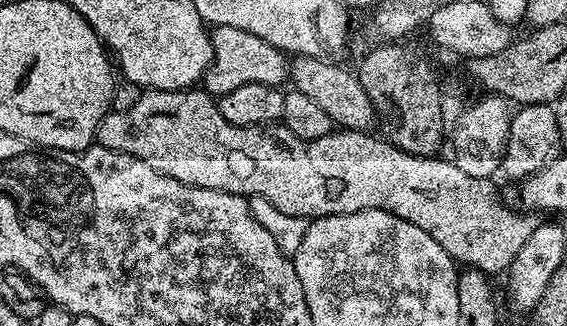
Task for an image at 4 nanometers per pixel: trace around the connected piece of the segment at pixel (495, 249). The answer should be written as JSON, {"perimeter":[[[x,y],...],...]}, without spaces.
{"perimeter":[[[146,90],[143,91],[142,97],[136,102],[136,106],[132,106],[132,110],[127,112],[111,110],[107,112],[98,127],[96,140],[101,147],[108,150],[116,150],[120,154],[132,154],[132,158],[140,158],[140,162],[148,162],[148,166],[152,166],[152,170],[156,170],[176,182],[184,182],[188,186],[196,186],[197,188],[220,190],[221,192],[247,198],[251,196],[268,198],[268,202],[272,202],[272,206],[276,206],[276,210],[284,210],[284,214],[292,214],[303,218],[317,218],[319,216],[356,214],[357,212],[372,210],[373,208],[384,210],[396,218],[404,218],[408,222],[412,222],[412,226],[420,226],[420,230],[424,230],[424,234],[432,234],[432,238],[436,238],[436,242],[440,242],[440,246],[444,246],[444,250],[448,250],[451,258],[467,269],[487,274],[495,274],[494,272],[505,273],[509,269],[510,263],[516,258],[516,254],[520,254],[520,246],[524,246],[524,242],[528,242],[528,238],[532,238],[532,234],[538,229],[540,220],[537,215],[525,210],[519,210],[514,206],[509,208],[498,197],[498,188],[493,184],[495,182],[493,179],[472,178],[472,174],[464,174],[464,170],[460,170],[460,166],[456,166],[453,159],[438,160],[439,157],[437,155],[416,156],[408,154],[404,149],[396,147],[389,139],[377,140],[376,137],[370,135],[374,134],[366,130],[332,130],[328,134],[324,134],[324,138],[305,140],[296,134],[292,134],[292,130],[288,130],[285,124],[281,122],[257,124],[247,128],[235,126],[232,122],[228,122],[228,118],[224,118],[224,114],[220,114],[217,99],[205,90],[187,90],[184,92],[152,92]]]}

